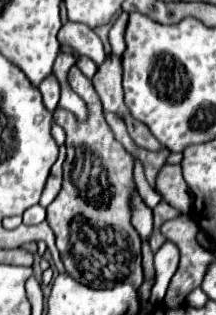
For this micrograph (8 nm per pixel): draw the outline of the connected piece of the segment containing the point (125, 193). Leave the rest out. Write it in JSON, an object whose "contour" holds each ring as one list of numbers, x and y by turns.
{"contour":[[76,65,68,71,68,85,74,93,78,93,86,105,88,105,88,121,78,123,76,117,66,109,54,111,54,123,58,123,66,131,66,149,68,157,64,161,64,183,58,193,58,197,48,207,48,223,56,235,56,247,60,251,60,257,64,261,66,271,76,277,76,281,88,285,88,287,114,287,118,283,136,283,136,287,142,285,144,273,142,273,142,255,140,255,140,239,136,235,136,229,132,227,132,207,130,199,136,191,134,181,134,157,114,139,108,123,102,115,102,101,96,95,96,89,92,85,92,79,88,79]]}

